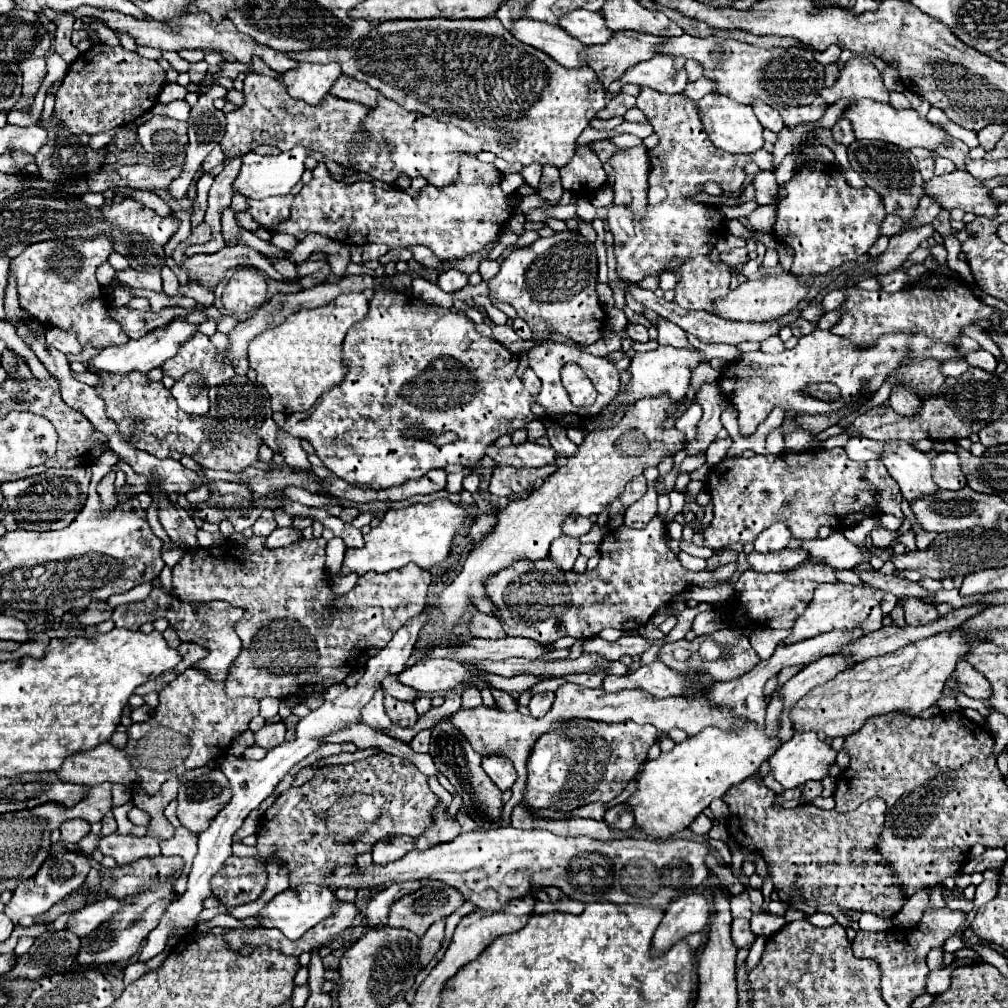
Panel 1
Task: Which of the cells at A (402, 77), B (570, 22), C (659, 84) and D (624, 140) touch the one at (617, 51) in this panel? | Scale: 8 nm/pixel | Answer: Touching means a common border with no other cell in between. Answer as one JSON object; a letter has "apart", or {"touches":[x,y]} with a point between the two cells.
{"A":{"touches":[598,78]},"B":{"touches":[603,43]},"C":{"touches":[626,70]},"D":"apart"}

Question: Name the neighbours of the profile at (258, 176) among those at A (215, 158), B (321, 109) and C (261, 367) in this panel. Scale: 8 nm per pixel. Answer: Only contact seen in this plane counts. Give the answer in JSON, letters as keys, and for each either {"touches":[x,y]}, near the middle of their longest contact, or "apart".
{"A":"apart","B":{"touches":[295,147]},"C":"apart"}

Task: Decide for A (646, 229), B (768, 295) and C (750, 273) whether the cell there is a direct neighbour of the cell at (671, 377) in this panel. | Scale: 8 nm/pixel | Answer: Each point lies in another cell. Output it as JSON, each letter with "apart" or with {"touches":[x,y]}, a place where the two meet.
{"A":"apart","B":"apart","C":"apart"}

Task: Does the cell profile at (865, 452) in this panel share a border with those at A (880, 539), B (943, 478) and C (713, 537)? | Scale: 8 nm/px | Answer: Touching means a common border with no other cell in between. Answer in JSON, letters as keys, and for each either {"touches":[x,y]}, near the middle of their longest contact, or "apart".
{"A":"apart","B":"apart","C":{"touches":[858,460]}}

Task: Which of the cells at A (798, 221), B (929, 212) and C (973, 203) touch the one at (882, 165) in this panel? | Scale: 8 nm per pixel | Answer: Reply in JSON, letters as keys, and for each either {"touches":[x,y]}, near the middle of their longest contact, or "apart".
{"A":{"touches":[879,196]},"B":{"touches":[917,208]},"C":{"touches":[923,188]}}

